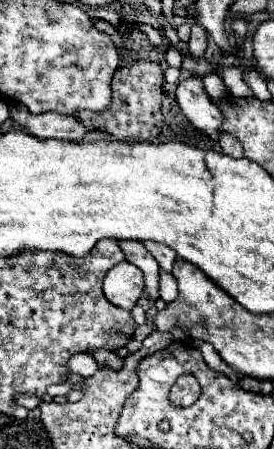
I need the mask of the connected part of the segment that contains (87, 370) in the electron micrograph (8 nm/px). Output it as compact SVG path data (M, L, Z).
M77 353L75 357L71 357L69 361L69 369L81 377L91 377L95 371L99 371L99 365L95 361L93 355L89 353Z

